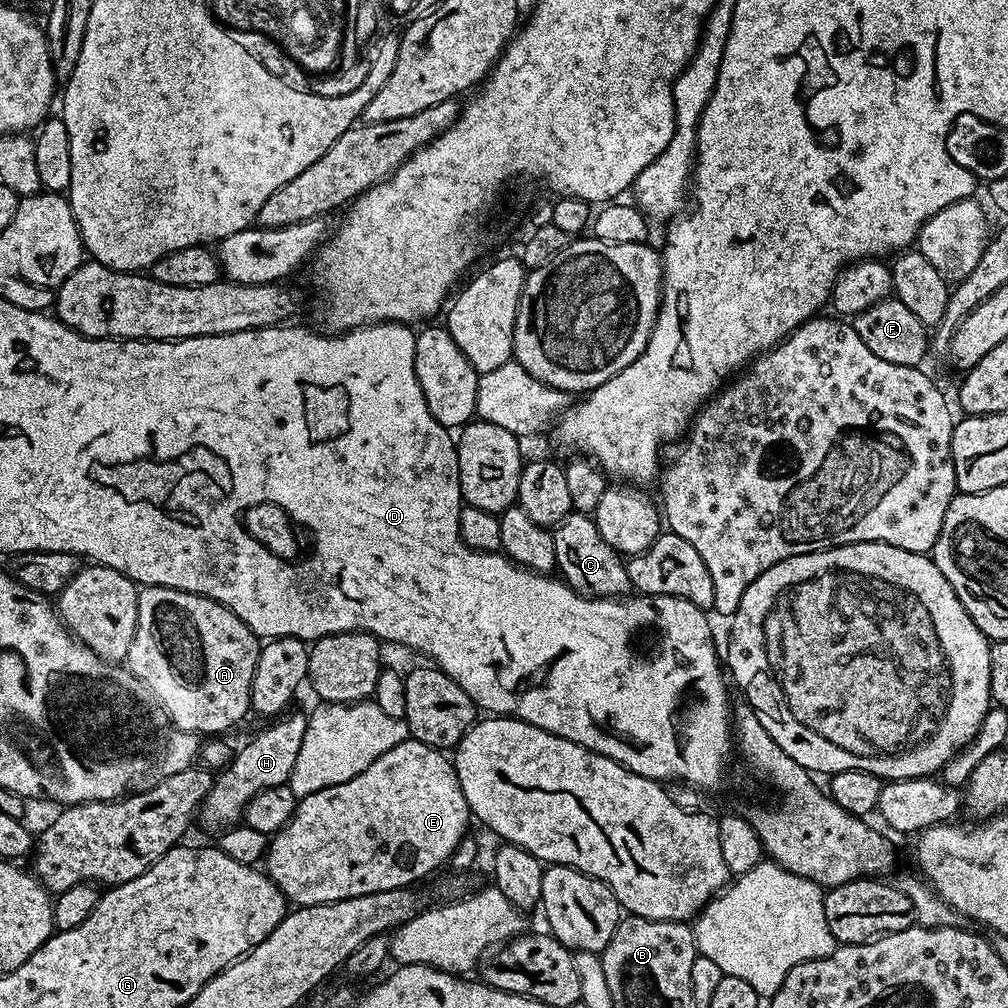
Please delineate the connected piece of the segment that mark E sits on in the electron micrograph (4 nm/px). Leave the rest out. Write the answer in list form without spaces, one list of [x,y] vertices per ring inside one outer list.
[[[409,738],[398,746],[394,746],[394,750],[386,750],[386,754],[382,754],[382,758],[378,758],[370,766],[366,766],[366,770],[362,770],[362,774],[350,778],[350,782],[342,782],[338,786],[330,786],[317,792],[311,792],[308,796],[299,797],[290,822],[286,822],[283,830],[275,833],[269,839],[268,850],[262,857],[262,864],[268,873],[268,877],[284,892],[284,899],[296,906],[333,904],[346,898],[358,898],[362,894],[378,894],[382,890],[407,888],[415,885],[417,883],[415,880],[420,880],[423,876],[438,871],[443,864],[447,865],[456,853],[457,848],[460,847],[460,843],[466,838],[467,832],[464,831],[468,828],[470,813],[466,798],[462,794],[462,786],[456,777],[453,761],[449,757],[447,760],[444,756],[447,755],[443,751]]]

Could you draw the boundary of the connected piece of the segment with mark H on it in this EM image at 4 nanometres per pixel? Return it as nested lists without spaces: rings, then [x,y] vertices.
[[[302,711],[292,712],[281,715],[279,719],[269,728],[264,728],[244,749],[237,751],[232,757],[232,765],[219,773],[212,781],[212,789],[206,794],[204,803],[198,809],[198,824],[204,828],[209,828],[213,834],[219,834],[226,828],[234,828],[241,823],[244,818],[244,813],[248,811],[249,804],[253,798],[270,786],[282,786],[287,784],[290,774],[294,770],[294,762],[298,762],[298,750],[302,750],[302,738],[306,738],[306,726],[308,725],[307,715]]]

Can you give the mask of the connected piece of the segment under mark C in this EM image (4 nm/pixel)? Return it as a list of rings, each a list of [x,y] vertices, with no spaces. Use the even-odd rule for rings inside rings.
[[[575,510],[568,512],[566,518],[562,518],[562,522],[551,529],[551,533],[559,575],[578,595],[623,598],[633,591],[625,557],[602,539],[596,521],[589,513]]]

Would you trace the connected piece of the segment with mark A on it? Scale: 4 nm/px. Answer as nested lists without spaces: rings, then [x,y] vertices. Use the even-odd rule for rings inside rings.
[[[144,586],[138,592],[138,622],[136,623],[134,642],[128,651],[126,667],[160,699],[161,706],[168,711],[169,718],[167,719],[175,727],[180,728],[182,731],[197,734],[224,734],[227,728],[234,727],[244,715],[249,715],[250,686],[254,682],[254,666],[258,666],[258,654],[260,653],[261,643],[261,637],[252,633],[250,626],[246,626],[246,622],[242,622],[242,618],[238,618],[238,614],[234,614],[229,608],[214,602],[210,598],[200,596],[199,594],[190,594],[182,590],[174,590],[173,588],[149,588]]]

